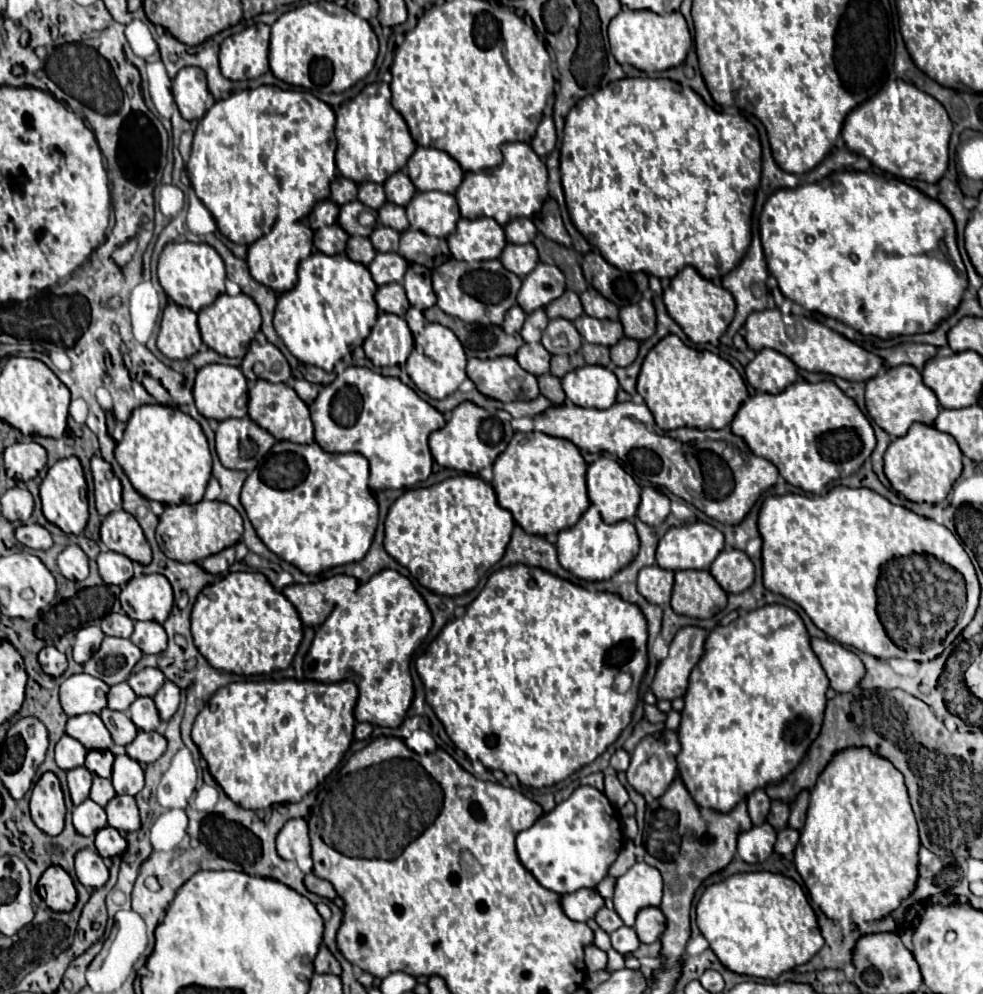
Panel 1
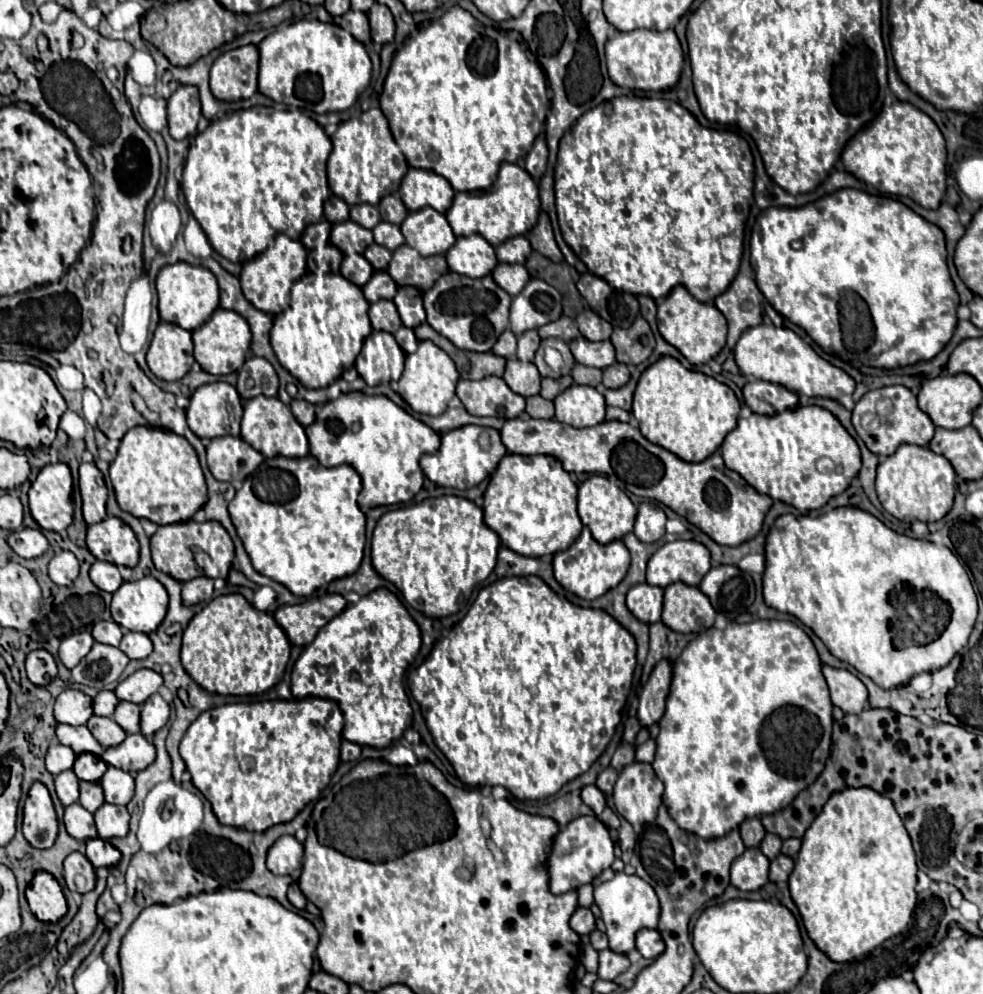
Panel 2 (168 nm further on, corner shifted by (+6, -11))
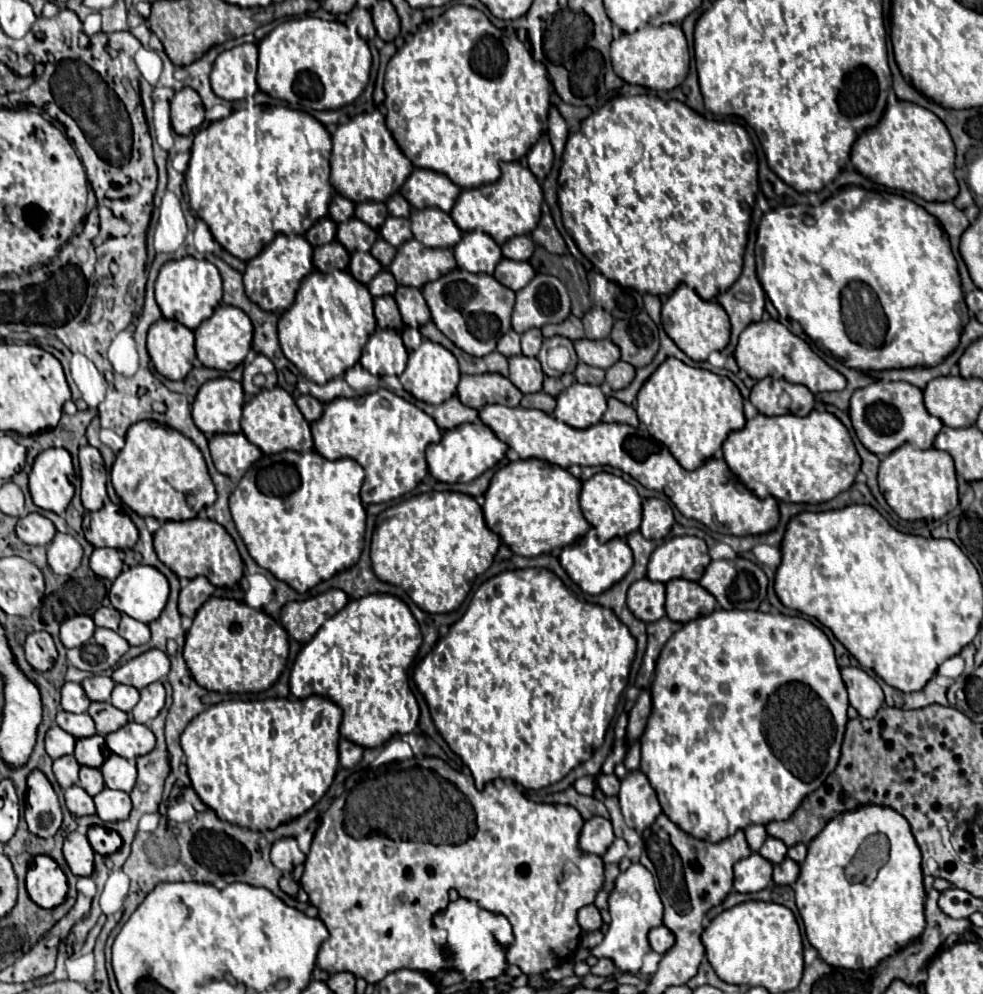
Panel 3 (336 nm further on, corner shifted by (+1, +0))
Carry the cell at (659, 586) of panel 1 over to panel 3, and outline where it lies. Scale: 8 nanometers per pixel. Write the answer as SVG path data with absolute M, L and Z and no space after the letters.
M649 578L633 582L631 588L629 588L629 592L627 592L627 606L633 612L633 616L637 616L639 620L643 620L645 624L657 622L659 618L665 616L665 584L651 582Z

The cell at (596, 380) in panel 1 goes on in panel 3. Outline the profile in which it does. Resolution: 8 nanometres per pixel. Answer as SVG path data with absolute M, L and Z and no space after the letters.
M573 382L567 390L557 396L557 406L553 416L571 428L589 428L601 422L607 410L607 398L599 386Z

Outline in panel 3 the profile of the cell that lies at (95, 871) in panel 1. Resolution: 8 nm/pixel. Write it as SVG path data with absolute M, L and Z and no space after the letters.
M71 832L63 844L63 856L75 876L91 876L93 872L93 848L87 836Z

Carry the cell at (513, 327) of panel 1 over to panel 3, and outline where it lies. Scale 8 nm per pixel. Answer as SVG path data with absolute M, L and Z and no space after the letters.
M509 330L505 336L501 336L499 344L497 344L497 352L501 352L505 358L511 358L511 356L519 356L521 354L521 344L519 344L521 336L513 330Z

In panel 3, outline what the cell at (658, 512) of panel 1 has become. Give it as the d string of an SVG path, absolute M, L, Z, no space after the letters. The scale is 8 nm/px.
M649 498L643 502L643 522L641 534L647 540L661 540L671 532L675 518L669 502L661 498Z

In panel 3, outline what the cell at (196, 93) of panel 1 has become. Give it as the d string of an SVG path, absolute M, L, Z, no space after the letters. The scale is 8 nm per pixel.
M181 88L171 100L171 126L177 134L191 134L205 120L205 108L193 88Z

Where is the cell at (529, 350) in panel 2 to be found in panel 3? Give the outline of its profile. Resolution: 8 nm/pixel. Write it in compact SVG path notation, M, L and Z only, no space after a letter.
M533 328L529 332L525 332L521 336L521 348L523 348L523 356L531 356L535 358L539 348L541 348L541 342L543 342L543 336L541 336L541 330Z

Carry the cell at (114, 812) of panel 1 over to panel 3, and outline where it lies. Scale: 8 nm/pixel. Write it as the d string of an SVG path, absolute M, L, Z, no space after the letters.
M103 788L97 796L93 796L97 816L103 822L119 822L125 820L131 812L131 798L127 792Z

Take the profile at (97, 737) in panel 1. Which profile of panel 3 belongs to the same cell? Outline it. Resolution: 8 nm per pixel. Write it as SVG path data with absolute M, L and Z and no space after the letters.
M65 710L57 712L57 724L69 732L73 738L87 738L95 734L95 724L91 720L91 716L85 714L71 714Z

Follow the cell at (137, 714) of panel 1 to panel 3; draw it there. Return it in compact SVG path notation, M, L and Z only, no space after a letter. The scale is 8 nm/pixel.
M115 684L111 692L111 704L123 712L131 712L133 706L139 700L139 692L135 688L129 688L125 684Z

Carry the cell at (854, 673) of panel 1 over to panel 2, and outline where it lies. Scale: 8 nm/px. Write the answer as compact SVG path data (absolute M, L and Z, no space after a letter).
M822 665L822 673L826 677L832 703L844 713L860 713L868 707L868 691L854 673L848 669L834 669L830 665Z

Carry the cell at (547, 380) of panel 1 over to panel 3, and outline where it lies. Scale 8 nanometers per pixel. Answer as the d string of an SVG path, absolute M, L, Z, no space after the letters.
M535 392L535 394L527 394L521 400L521 406L523 408L537 408L537 410L543 410L545 414L551 414L555 410L555 398L551 398L545 392Z

